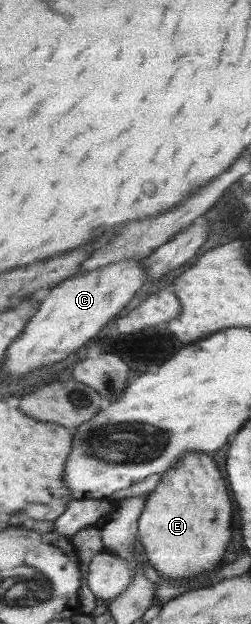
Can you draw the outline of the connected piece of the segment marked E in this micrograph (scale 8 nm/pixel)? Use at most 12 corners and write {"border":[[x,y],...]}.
{"border":[[185,453],[145,497],[144,562],[167,580],[225,563],[227,483]]}

